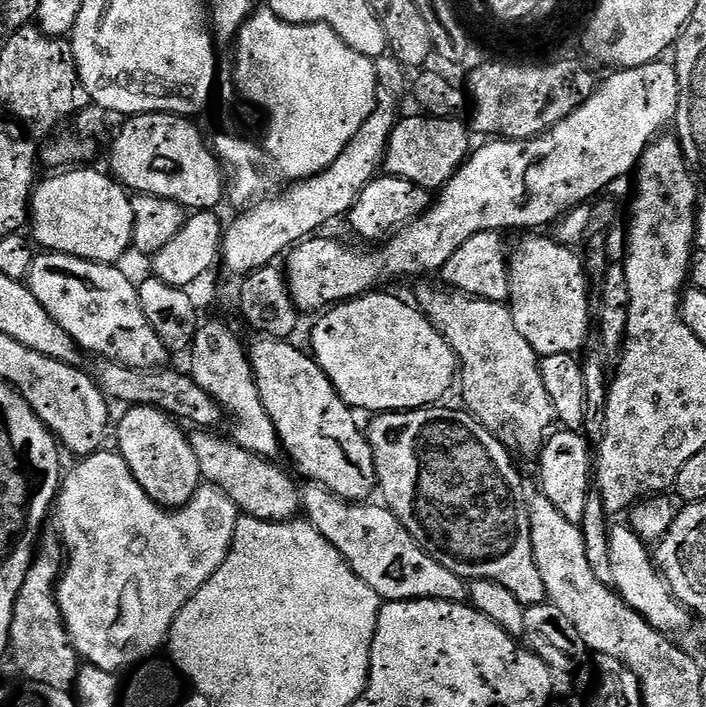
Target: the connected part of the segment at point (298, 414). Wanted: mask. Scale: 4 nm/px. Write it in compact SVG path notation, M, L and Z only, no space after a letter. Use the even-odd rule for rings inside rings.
M271 338L257 339L257 344L250 348L252 373L256 375L256 385L262 398L262 406L266 414L274 422L283 451L288 452L290 459L296 463L296 468L305 476L305 481L320 484L330 490L335 496L349 502L364 502L371 492L377 491L376 463L372 447L368 445L368 437L356 425L353 409L336 392L330 378L318 367L315 359L307 351L299 352L288 340Z

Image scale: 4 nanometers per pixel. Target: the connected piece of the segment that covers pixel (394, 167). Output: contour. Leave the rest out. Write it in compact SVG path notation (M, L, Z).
M417 115L408 116L405 120L404 117L397 119L388 139L383 171L390 176L406 178L406 182L414 182L419 188L439 190L450 182L450 178L454 178L456 171L468 159L473 147L472 140L468 137L470 128L460 118Z

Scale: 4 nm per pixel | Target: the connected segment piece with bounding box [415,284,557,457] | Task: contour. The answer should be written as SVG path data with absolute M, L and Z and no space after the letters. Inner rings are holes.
M432 284L418 285L415 303L432 323L432 327L444 335L445 342L452 347L452 353L456 355L458 392L460 388L461 394L464 395L464 404L469 408L465 409L501 440L511 441L512 436L517 453L525 452L526 455L535 457L544 448L550 429L557 423L550 394L546 394L546 386L542 386L540 360L536 351L530 346L530 342L526 342L526 338L522 338L522 334L518 334L518 326L514 326L512 309L507 303L490 302L477 296L467 296L465 292L440 288L435 288Z

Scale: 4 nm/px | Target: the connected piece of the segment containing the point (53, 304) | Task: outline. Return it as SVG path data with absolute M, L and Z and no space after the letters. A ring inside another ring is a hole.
M40 255L33 259L26 283L34 298L42 302L46 314L85 353L93 352L93 357L131 368L163 368L169 363L168 347L146 322L146 314L142 314L137 285L120 266L96 264L76 256Z

